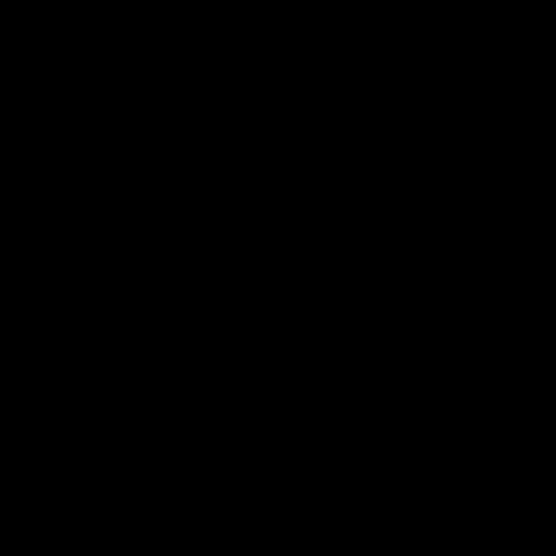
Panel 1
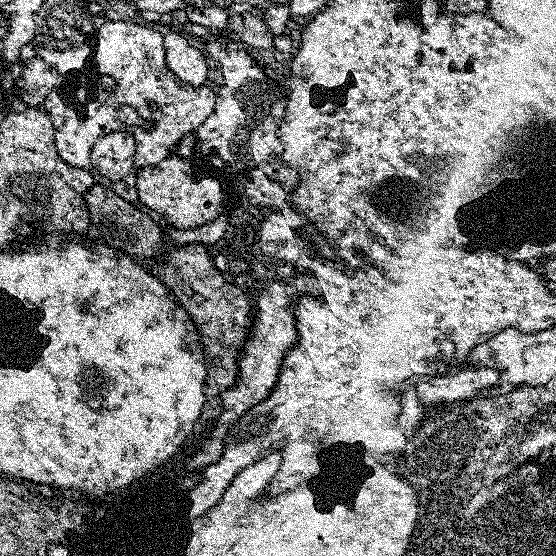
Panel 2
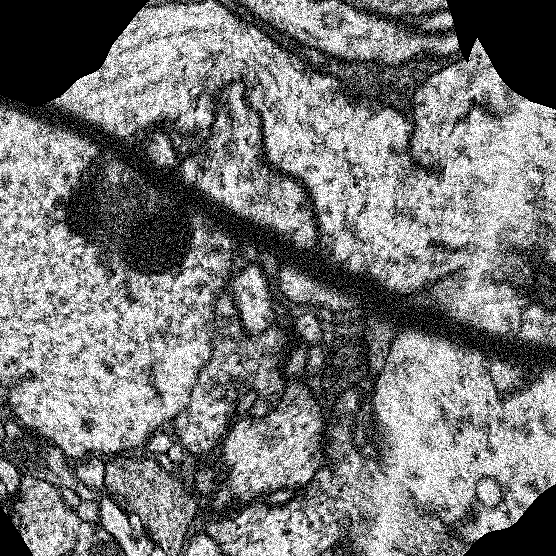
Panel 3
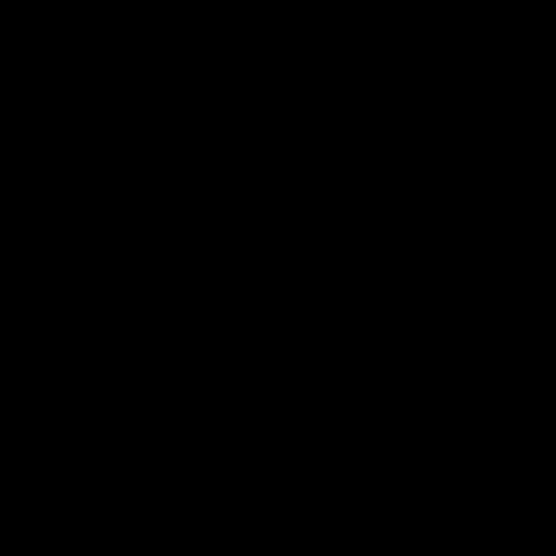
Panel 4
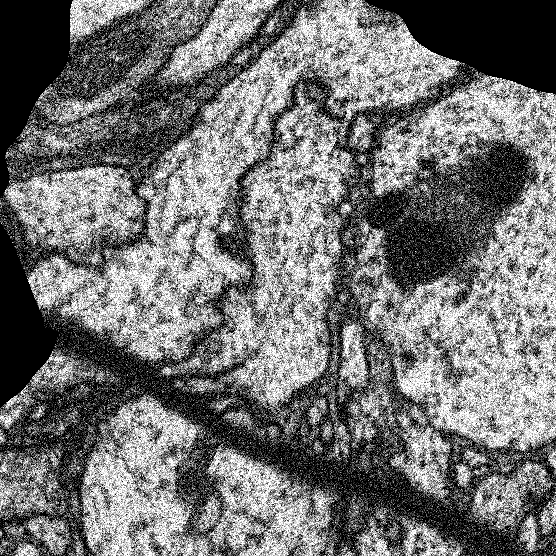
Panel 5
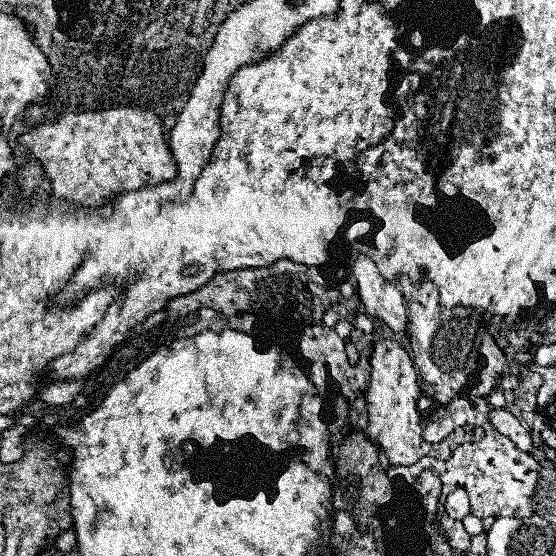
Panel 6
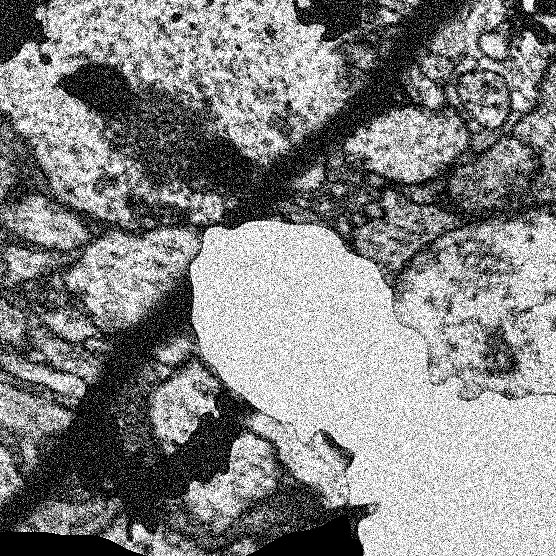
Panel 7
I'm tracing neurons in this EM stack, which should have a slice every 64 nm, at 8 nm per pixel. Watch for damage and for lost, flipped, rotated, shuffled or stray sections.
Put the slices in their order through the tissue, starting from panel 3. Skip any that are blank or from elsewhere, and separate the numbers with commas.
3, 5, 2, 7, 6

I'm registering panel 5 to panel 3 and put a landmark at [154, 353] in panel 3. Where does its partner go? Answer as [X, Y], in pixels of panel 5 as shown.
[449, 362]

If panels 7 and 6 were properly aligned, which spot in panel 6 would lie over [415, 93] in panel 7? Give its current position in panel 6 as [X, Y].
[430, 426]

